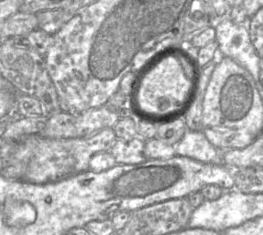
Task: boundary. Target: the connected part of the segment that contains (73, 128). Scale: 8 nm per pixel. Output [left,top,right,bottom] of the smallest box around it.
[39,90,128,139]

